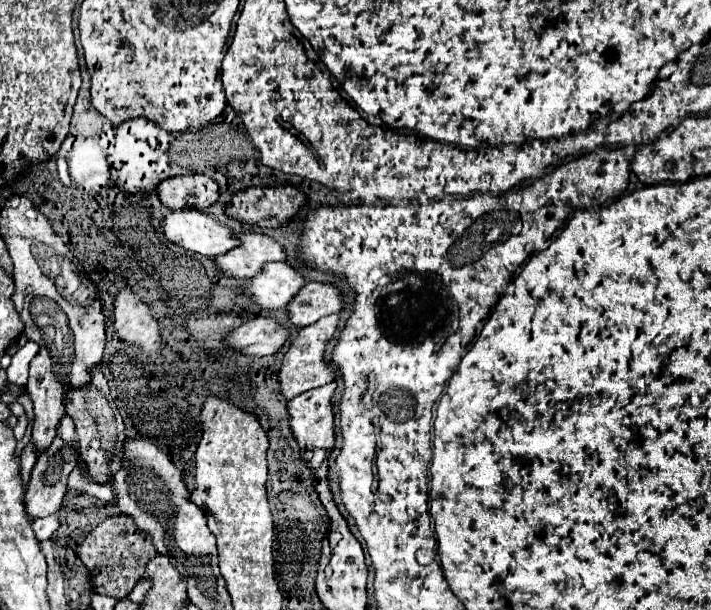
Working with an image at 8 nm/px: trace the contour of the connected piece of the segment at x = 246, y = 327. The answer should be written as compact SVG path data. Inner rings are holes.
M259 316L235 328L235 332L227 336L227 342L249 356L271 356L283 350L289 334L289 328L281 326L275 318Z

